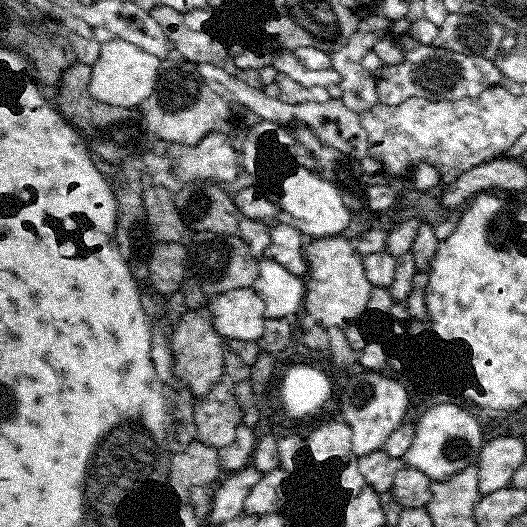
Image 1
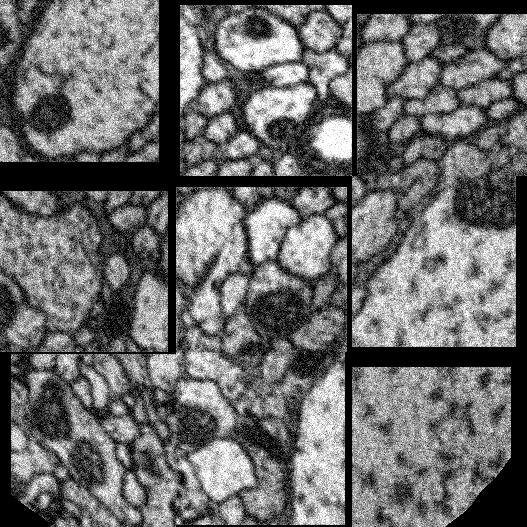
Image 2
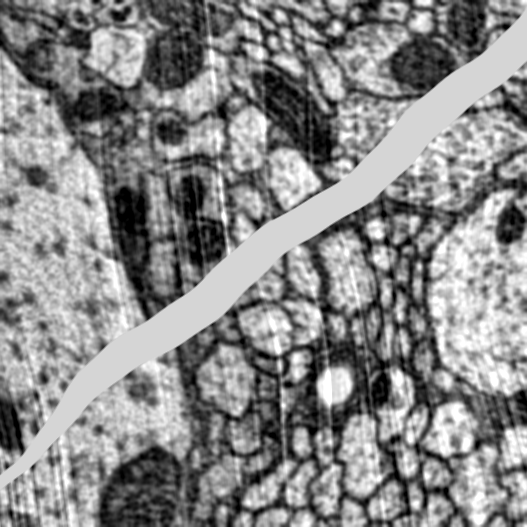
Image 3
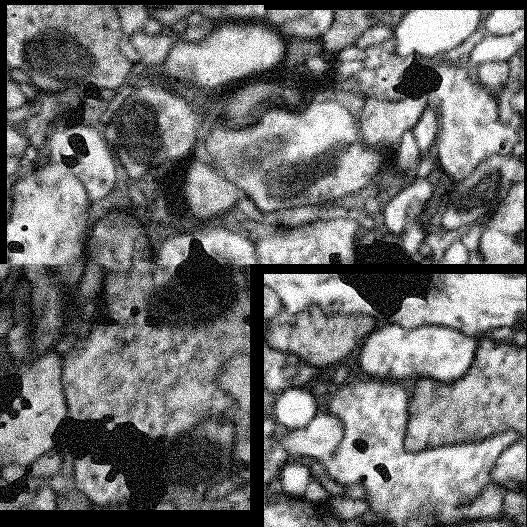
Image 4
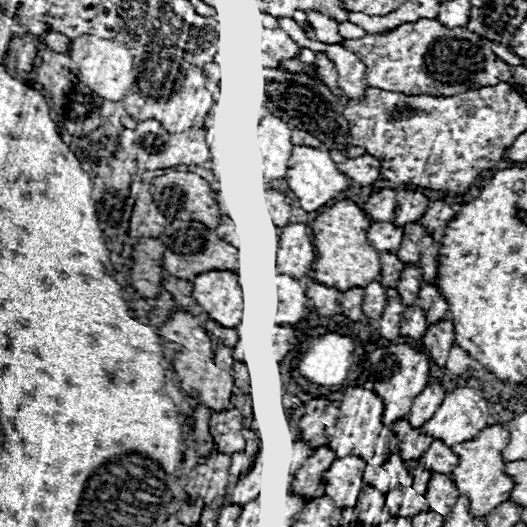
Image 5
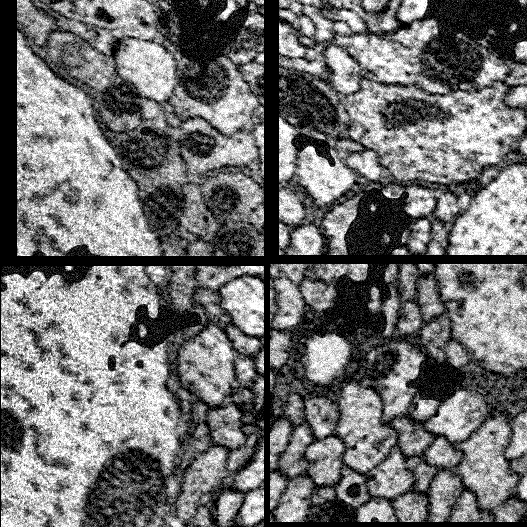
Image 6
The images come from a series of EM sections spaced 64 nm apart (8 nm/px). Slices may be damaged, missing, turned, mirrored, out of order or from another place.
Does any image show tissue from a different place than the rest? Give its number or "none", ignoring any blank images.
4

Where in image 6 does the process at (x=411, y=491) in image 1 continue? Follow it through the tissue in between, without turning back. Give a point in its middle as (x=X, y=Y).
(x=442, y=454)

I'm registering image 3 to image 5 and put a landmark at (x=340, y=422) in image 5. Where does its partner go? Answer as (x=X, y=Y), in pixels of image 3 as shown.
(x=345, y=442)

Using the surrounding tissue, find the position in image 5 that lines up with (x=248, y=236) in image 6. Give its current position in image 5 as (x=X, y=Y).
(x=202, y=235)

